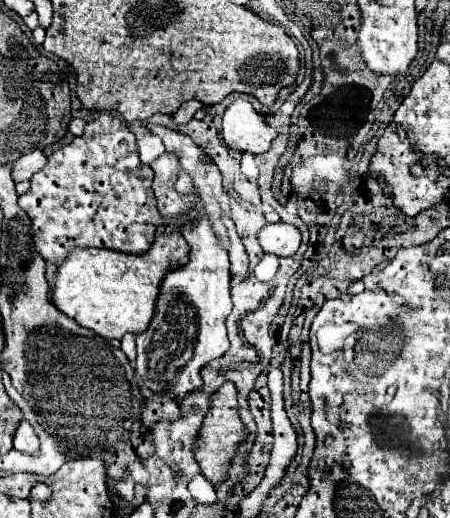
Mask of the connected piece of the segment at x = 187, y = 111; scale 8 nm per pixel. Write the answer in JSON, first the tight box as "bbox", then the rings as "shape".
{"bbox":[173,101,203,125],"shape":[[[187,101],[187,103],[183,103],[183,105],[179,107],[179,111],[173,115],[173,121],[175,121],[177,125],[189,123],[189,121],[193,119],[195,111],[199,111],[199,109],[203,109],[203,105],[201,105],[199,101]]]}

